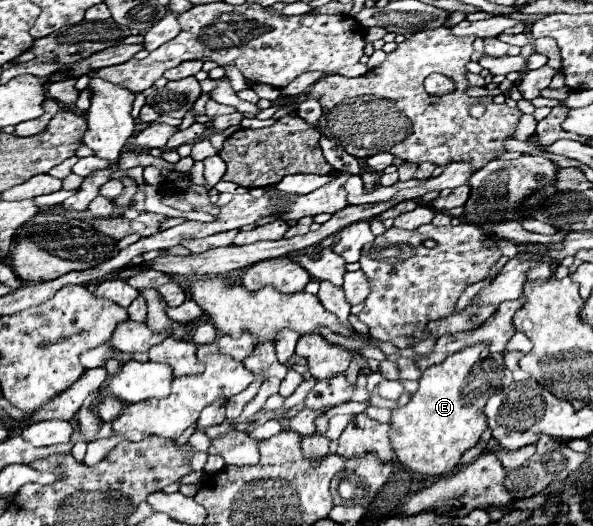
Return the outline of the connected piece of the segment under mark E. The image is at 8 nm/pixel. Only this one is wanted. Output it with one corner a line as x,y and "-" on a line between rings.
474,344
448,356
442,364
426,368
410,402
392,412
390,440
396,458
406,468
426,476
450,474
462,454
476,446
480,434
488,428
484,404
510,382
512,372
506,368
502,354
490,352
488,344

